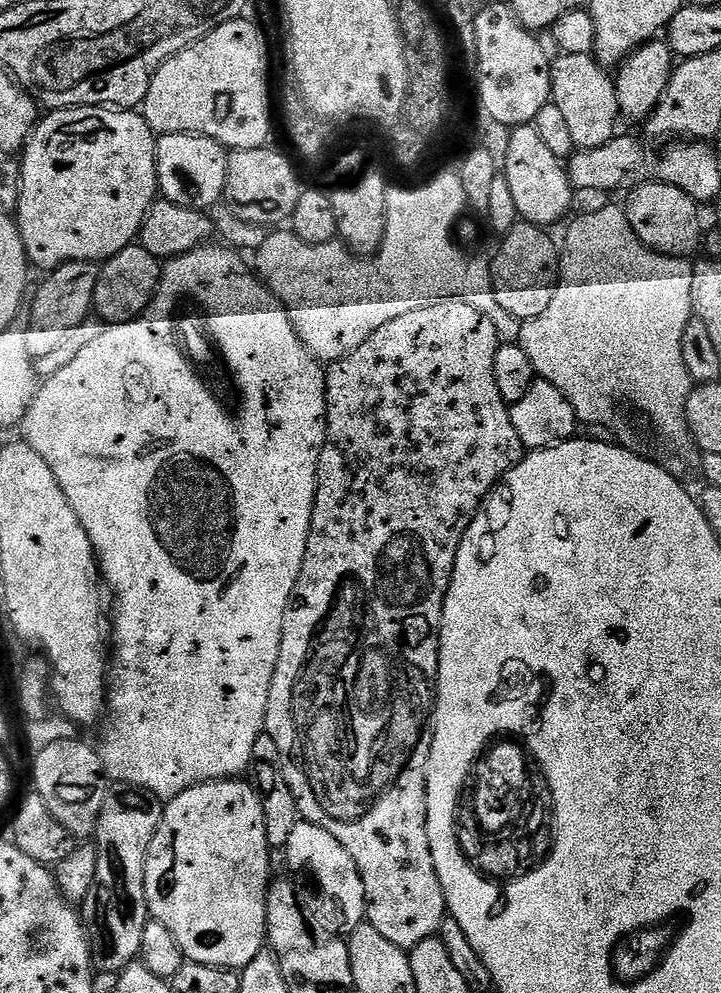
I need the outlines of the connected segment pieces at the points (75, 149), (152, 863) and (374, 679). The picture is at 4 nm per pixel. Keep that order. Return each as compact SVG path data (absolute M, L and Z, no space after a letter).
M89 106L86 108L58 108L47 113L48 117L41 119L32 129L27 144L22 149L20 160L20 186L18 200L20 205L14 211L17 228L24 243L24 249L29 261L43 270L60 268L70 262L103 262L118 254L126 246L130 246L140 235L140 228L144 224L146 214L158 199L158 185L156 183L156 142L157 137L152 127L144 121L143 115L136 110L121 110L107 106Z
M240 778L231 780L207 780L205 784L195 784L192 788L182 790L174 799L164 804L164 817L160 820L158 830L154 834L154 842L150 842L146 862L144 863L144 901L148 904L148 915L151 919L162 922L170 934L174 934L174 942L182 950L185 961L193 964L205 964L225 970L242 970L258 953L265 951L268 923L266 922L266 906L268 905L268 886L273 879L272 856L273 849L268 847L266 838L266 822L264 807L260 801L260 793L251 783Z
M451 296L450 298L433 300L431 304L422 306L418 310L410 310L410 314L402 314L402 318L394 318L394 322L386 322L386 326L381 326L379 330L374 330L374 334L370 334L370 338L366 338L366 342L362 342L362 346L358 346L358 350L354 350L354 354L350 354L345 360L331 361L327 365L328 440L324 443L322 458L318 462L316 501L314 502L314 510L312 511L310 534L306 542L306 558L302 562L302 570L298 574L298 582L294 586L292 597L290 598L288 609L282 622L280 653L278 654L278 662L274 670L274 678L270 682L270 698L266 706L264 732L270 738L274 738L274 743L278 745L278 754L282 762L282 774L286 778L286 786L290 786L290 790L294 794L301 817L307 823L322 826L322 830L330 830L330 834L334 834L334 838L338 838L338 842L342 842L342 846L346 846L346 854L350 854L350 858L354 858L354 862L358 866L358 874L362 874L362 886L366 886L366 902L368 903L367 923L372 924L374 930L378 930L378 934L382 934L382 938L387 938L390 942L394 942L394 946L405 950L411 950L414 946L418 946L418 942L422 942L423 940L433 939L439 933L448 911L448 903L442 890L442 882L438 882L438 870L434 870L434 858L430 858L430 838L426 838L426 822L428 821L428 811L426 810L426 802L428 801L428 759L430 758L430 746L432 745L430 721L434 716L436 682L440 675L440 623L442 622L442 614L444 613L444 599L452 581L452 571L454 570L456 555L458 554L458 546L462 542L462 538L466 534L470 522L476 517L477 510L480 509L481 504L488 497L489 492L526 455L524 443L518 438L518 430L514 430L510 405L502 398L502 393L498 390L498 382L494 379L494 358L498 354L501 343L498 330L494 326L494 322L490 322L490 318L486 313L478 310L478 306L466 302L458 296Z

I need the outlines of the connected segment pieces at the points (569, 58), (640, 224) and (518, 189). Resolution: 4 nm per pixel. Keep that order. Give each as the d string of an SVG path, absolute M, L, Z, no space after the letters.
M561 54L558 59L551 61L551 66L551 103L556 104L564 115L577 149L609 144L618 132L616 120L621 119L616 81L610 75L609 69L598 63L595 55L586 54Z
M645 182L636 185L627 196L628 204L623 205L624 213L634 234L638 234L638 238L647 248L664 256L677 258L692 258L701 251L702 227L700 228L700 212L696 209L699 208L697 201L678 190L678 186L663 182Z
M522 124L511 129L508 135L508 149L502 156L502 175L510 182L514 206L518 206L520 220L525 224L549 226L556 224L572 208L574 189L568 177L567 167L549 150L538 130L532 124Z

